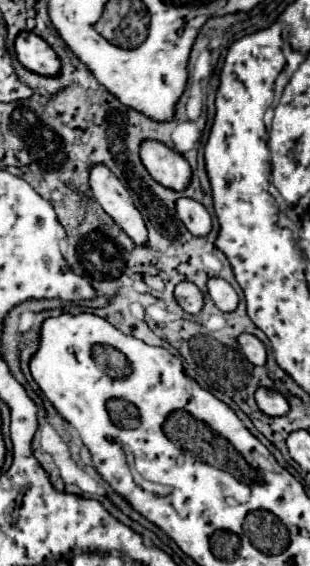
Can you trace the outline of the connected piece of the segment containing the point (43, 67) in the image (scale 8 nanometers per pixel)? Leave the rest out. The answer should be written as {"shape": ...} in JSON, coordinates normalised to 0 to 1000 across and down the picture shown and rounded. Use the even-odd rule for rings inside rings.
{"shape":[[[65,57],[52,67],[52,95],[77,120],[129,134],[187,134],[194,106],[181,92],[116,60]],[[148,95],[148,99],[142,99]]]}

